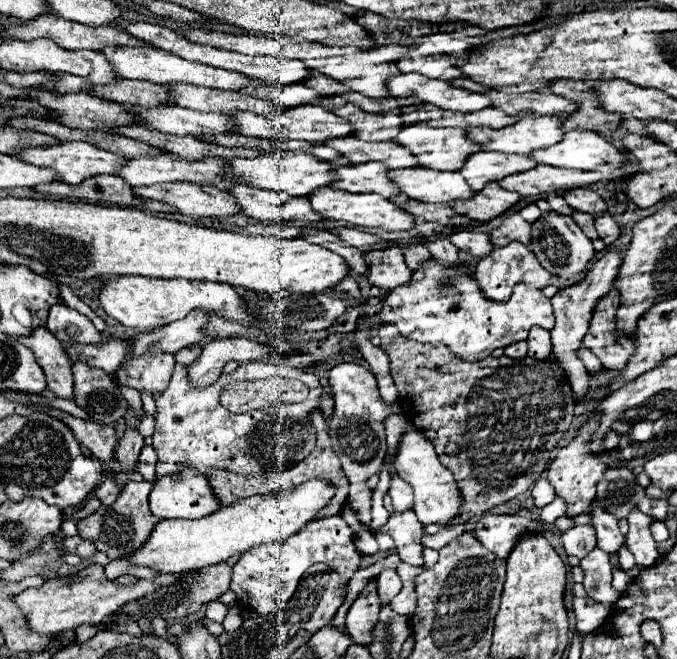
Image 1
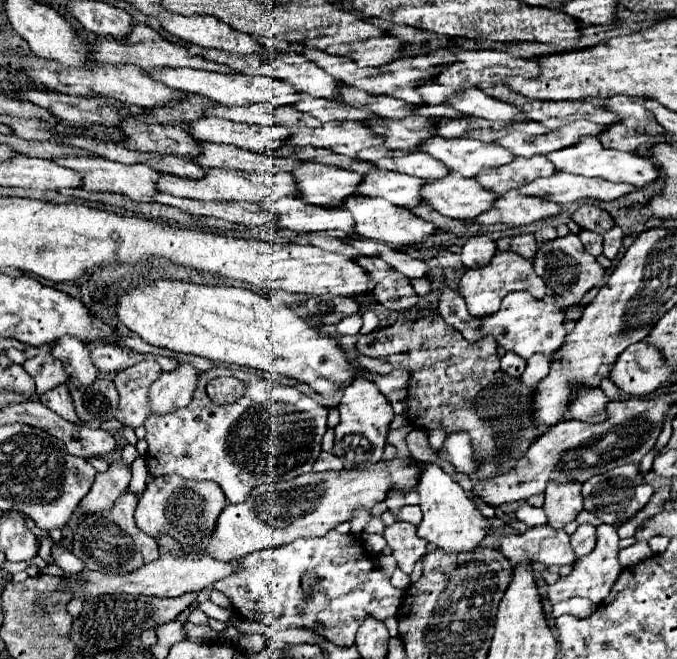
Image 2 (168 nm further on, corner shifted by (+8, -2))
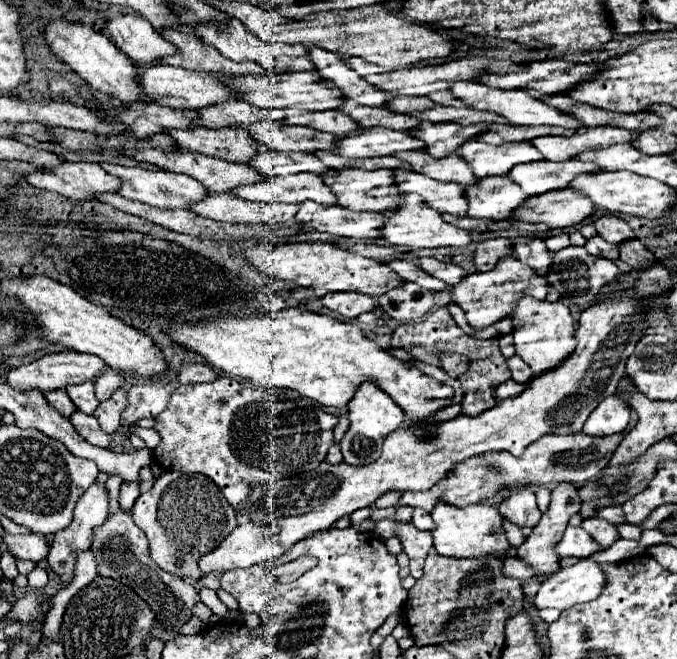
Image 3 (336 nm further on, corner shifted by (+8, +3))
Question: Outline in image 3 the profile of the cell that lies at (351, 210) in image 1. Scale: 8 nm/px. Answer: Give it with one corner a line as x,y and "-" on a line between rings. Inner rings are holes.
407,194
407,202
403,202
395,212
383,212
385,224
379,228
381,238
389,244
409,246
409,248
435,248
435,246
467,246
471,242
469,232
455,228
447,222
443,222
441,214
427,204
417,194

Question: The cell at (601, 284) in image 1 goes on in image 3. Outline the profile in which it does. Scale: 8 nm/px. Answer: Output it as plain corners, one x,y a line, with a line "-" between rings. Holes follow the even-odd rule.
607,396
585,420
583,432
591,436
607,436
615,432
623,432
629,424
629,412
631,408
623,404
619,396

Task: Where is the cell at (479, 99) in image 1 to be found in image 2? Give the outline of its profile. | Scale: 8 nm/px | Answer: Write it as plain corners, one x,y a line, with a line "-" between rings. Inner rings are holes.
473,89
473,91
465,91
459,97
453,97
447,105
455,107
463,115
483,117
483,119
491,119
491,121
501,121
501,123
527,121
527,117
523,115
523,111
519,107
509,105
509,103
501,105
501,103
503,101
489,97
483,91
479,91
479,89

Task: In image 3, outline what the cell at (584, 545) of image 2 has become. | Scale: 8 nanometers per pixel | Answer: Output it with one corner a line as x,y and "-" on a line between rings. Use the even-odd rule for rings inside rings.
585,518
583,524
581,524
581,528
583,528
589,536
593,536
593,540
595,540
599,546
603,546
603,548
611,546
611,544
619,538
619,536
617,536
617,530
615,530
615,524
609,524
609,522
601,520
601,518

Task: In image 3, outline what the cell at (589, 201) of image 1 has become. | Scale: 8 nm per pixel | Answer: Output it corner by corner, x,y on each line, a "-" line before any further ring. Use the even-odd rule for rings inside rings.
605,214
605,216
597,218
593,226
595,226
597,234
599,234
603,240
611,242
611,244
619,244
619,242
623,242
623,240
635,238
635,234
633,234
633,230
629,228
629,224
627,224
623,218
613,216
613,214

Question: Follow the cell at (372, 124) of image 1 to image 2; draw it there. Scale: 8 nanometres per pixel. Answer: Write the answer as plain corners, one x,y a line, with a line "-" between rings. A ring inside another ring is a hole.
411,115
399,121
371,119
365,121
365,125
371,125
375,133
383,133
383,137
387,137
389,149
401,149
401,151
417,151
419,143
437,135
435,131
437,121
419,115

